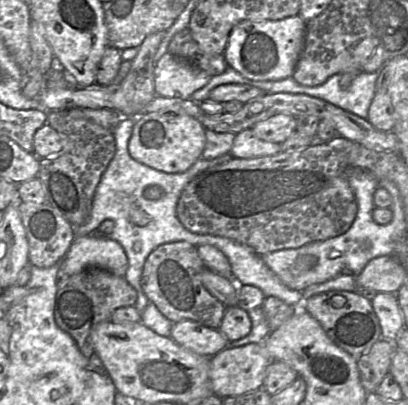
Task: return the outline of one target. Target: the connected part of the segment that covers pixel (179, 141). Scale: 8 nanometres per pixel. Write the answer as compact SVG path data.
M151 112L135 118L128 150L146 166L165 173L183 173L202 157L206 145L205 128L184 112Z

